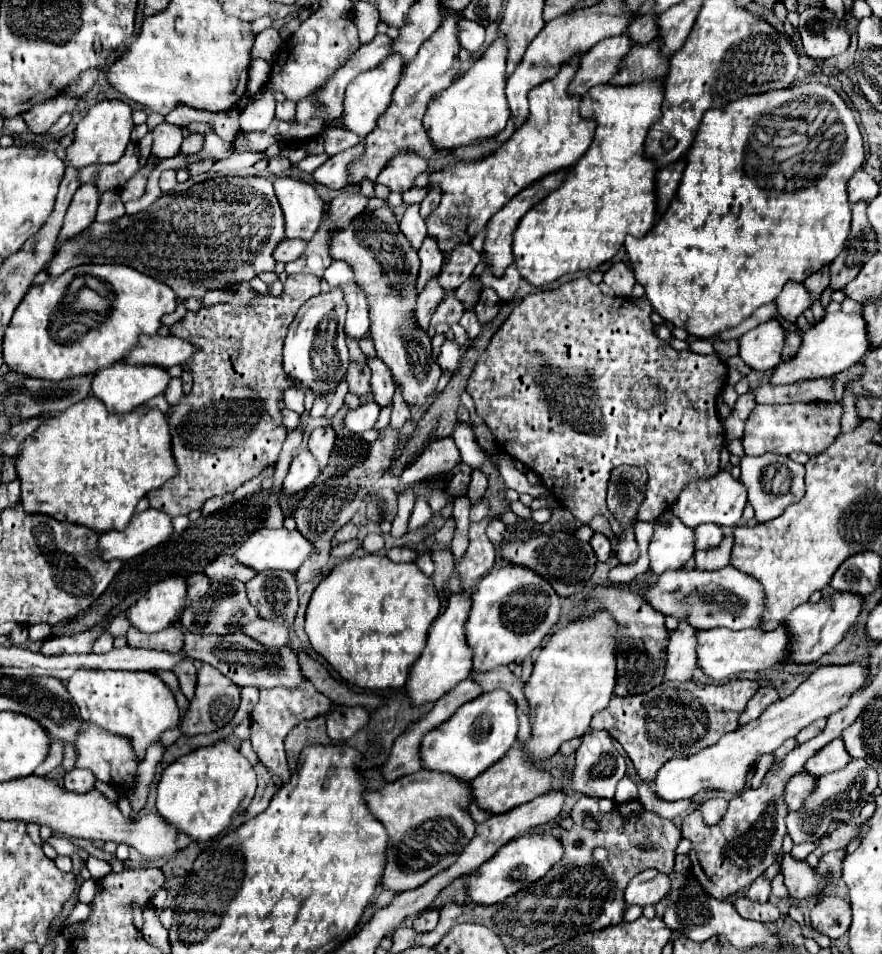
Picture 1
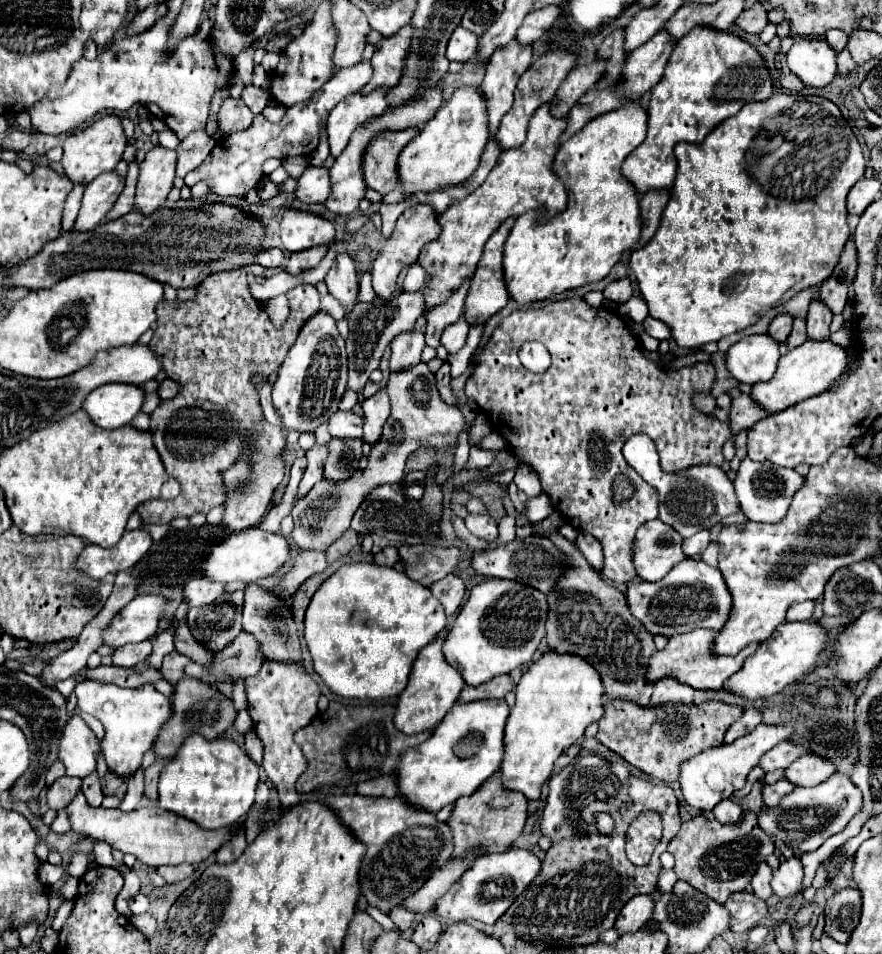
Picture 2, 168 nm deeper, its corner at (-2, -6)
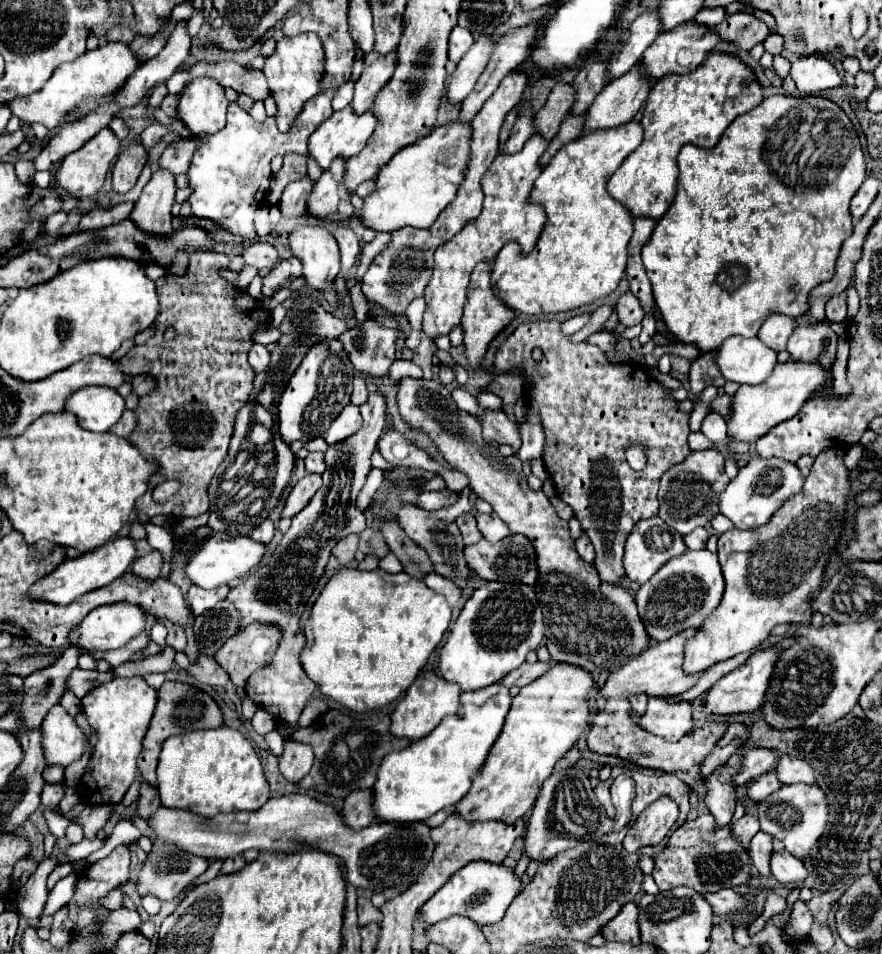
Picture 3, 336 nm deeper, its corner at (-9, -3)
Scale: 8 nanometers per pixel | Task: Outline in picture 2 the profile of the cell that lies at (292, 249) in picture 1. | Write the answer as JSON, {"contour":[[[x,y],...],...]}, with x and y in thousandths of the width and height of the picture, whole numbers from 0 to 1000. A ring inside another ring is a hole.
{"contour":[[[304,260],[302,264],[295,264],[290,277],[297,277],[302,281],[315,281],[322,277],[322,273],[324,273],[324,266],[320,260]]]}

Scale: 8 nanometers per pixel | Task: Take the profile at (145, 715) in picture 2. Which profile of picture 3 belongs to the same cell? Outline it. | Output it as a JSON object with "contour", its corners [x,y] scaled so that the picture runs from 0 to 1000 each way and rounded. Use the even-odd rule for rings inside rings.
{"contour":[[[133,710],[124,716],[108,720],[92,735],[92,747],[99,752],[103,764],[110,768],[108,789],[99,802],[99,817],[105,817],[108,829],[94,827],[99,835],[110,835],[112,842],[133,844],[139,840],[149,821],[155,817],[155,791],[160,789],[160,777],[167,768],[169,756],[178,739],[178,724],[169,720],[160,710]]]}

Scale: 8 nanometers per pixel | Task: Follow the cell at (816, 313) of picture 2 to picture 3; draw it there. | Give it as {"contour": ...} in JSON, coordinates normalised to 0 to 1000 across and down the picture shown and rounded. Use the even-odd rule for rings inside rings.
{"contour":[[[913,341],[910,347],[901,347],[892,360],[892,368],[901,378],[933,381],[933,385],[944,385],[949,374],[949,351],[933,341]]]}

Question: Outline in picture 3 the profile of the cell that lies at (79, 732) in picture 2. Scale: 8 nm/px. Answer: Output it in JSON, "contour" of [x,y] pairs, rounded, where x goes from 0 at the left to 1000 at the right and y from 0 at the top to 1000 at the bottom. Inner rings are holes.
{"contour":[[[65,737],[51,749],[49,760],[49,794],[53,802],[78,802],[92,794],[96,775],[85,754]]]}

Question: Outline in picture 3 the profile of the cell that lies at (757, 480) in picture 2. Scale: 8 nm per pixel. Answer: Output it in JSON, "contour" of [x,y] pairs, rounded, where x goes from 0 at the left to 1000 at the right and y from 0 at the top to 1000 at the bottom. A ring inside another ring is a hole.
{"contour":[[[854,479],[838,498],[827,504],[820,519],[815,521],[815,536],[831,546],[836,555],[856,555],[874,544],[874,540],[888,529],[890,523],[906,517],[913,502],[901,487],[888,481],[863,481]]]}

